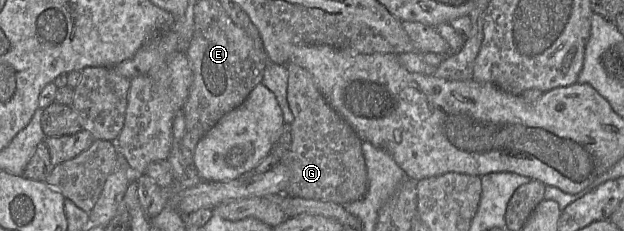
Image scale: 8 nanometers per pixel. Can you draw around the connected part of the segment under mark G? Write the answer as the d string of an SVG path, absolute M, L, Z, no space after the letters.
M287 63L289 78L287 100L294 115L291 125L292 143L287 154L280 158L290 171L285 194L292 197L345 204L362 198L368 188L367 169L362 152L363 141L351 125L328 103L318 89L313 76L299 65Z

